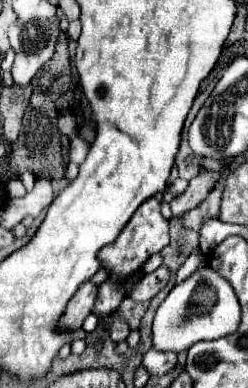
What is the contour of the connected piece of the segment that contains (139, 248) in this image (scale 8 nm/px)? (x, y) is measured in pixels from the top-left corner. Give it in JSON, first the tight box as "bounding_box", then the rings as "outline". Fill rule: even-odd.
{"bounding_box":[100,197,168,281],"outline":[[[156,197],[146,199],[146,203],[142,203],[136,213],[132,215],[132,219],[126,223],[126,227],[120,231],[120,235],[116,237],[114,243],[102,247],[100,251],[100,261],[104,263],[104,267],[112,273],[112,277],[116,281],[126,279],[128,275],[132,275],[134,271],[138,271],[142,267],[142,263],[154,255],[160,253],[166,245],[168,245],[168,221],[162,217],[160,213],[160,201]]]}

